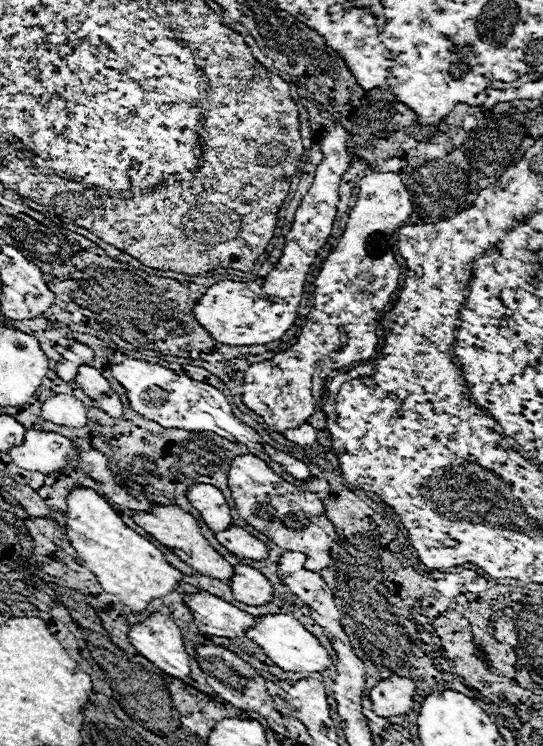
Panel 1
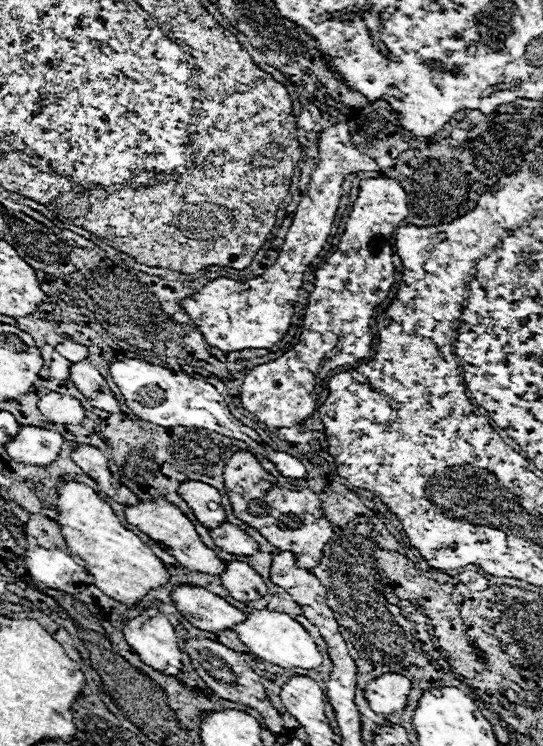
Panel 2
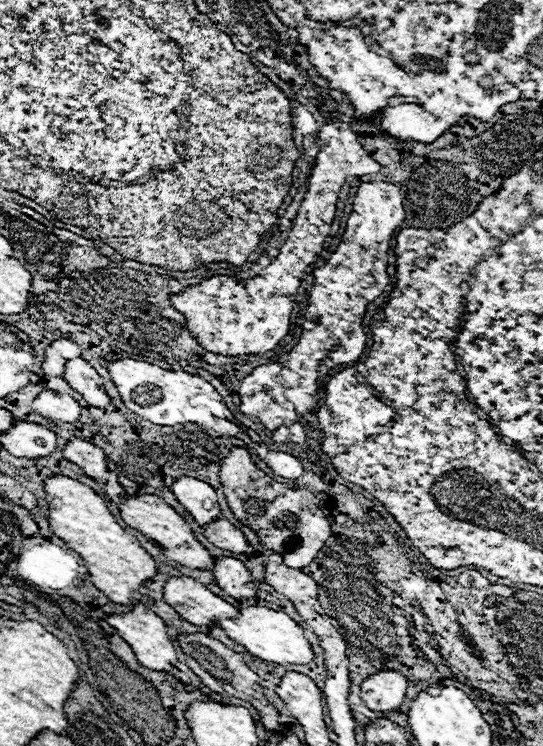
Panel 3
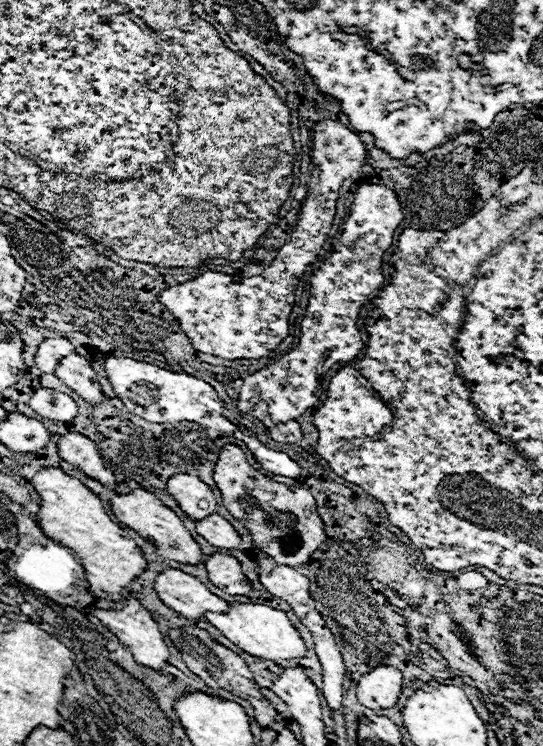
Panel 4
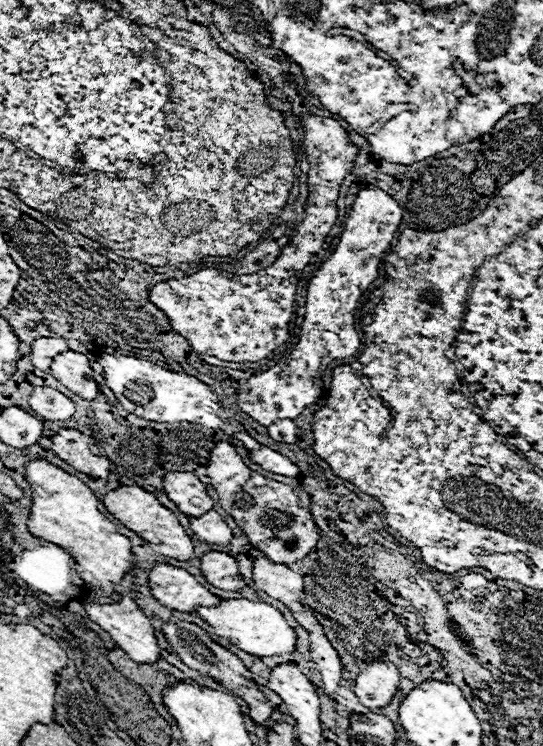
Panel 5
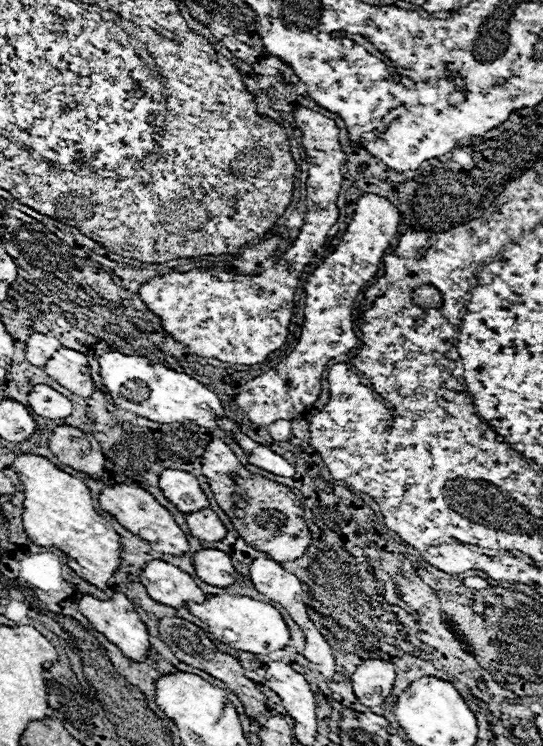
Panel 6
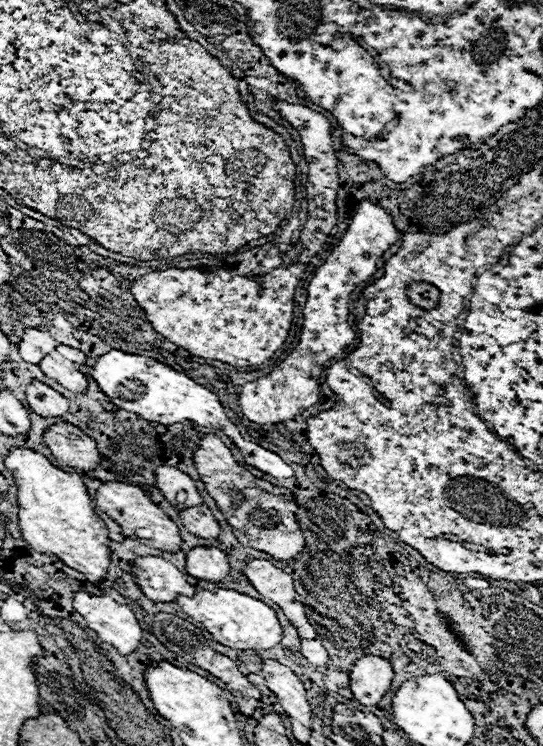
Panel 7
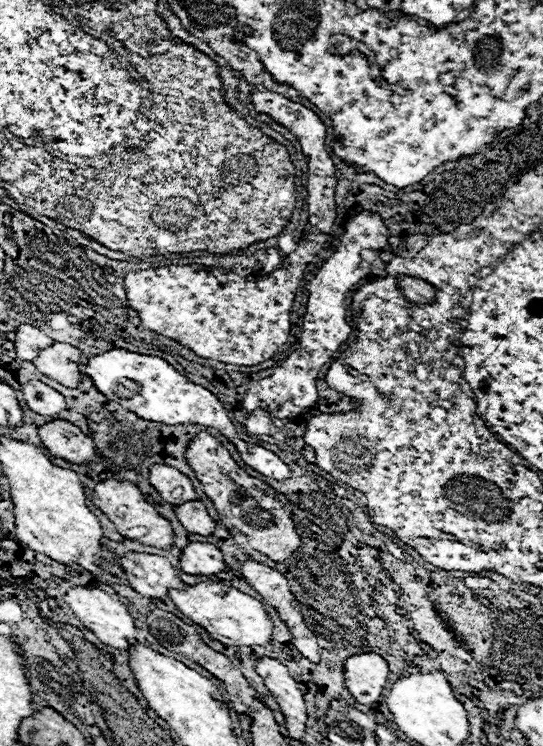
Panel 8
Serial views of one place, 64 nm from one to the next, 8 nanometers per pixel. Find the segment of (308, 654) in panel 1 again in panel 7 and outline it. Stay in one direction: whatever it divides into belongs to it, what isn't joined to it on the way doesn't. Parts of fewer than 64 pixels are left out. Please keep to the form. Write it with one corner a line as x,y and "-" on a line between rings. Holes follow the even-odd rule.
216,588
214,592
202,590
194,598
178,596
178,606
188,616
202,622
206,626
206,630
214,636
214,640
228,646
228,648
236,648
236,650
270,650
276,644
280,644
280,640
282,640
282,626
278,622
276,612
268,604
264,604
256,598
250,598
246,594
240,594
236,590

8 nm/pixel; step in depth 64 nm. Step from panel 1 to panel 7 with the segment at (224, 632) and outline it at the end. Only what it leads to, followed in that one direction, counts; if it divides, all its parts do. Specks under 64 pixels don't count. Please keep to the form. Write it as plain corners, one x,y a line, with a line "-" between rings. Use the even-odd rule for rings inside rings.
160,556
136,558
132,574
136,578
136,584
142,588
142,592
154,602
176,602
176,596
194,596
196,594
196,588
186,580
186,574
182,570
178,570
172,562
168,562

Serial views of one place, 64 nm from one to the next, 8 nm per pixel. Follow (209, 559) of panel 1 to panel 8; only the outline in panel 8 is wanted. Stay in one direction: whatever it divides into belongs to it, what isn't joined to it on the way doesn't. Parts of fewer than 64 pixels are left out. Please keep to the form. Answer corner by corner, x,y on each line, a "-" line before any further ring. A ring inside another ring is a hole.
104,480
94,488
92,502
116,524
116,530
130,540
136,540
140,544
148,544
154,548
168,550
174,546
174,530
172,524
156,512
152,504
148,504
140,492
138,486
132,482
120,482
120,480

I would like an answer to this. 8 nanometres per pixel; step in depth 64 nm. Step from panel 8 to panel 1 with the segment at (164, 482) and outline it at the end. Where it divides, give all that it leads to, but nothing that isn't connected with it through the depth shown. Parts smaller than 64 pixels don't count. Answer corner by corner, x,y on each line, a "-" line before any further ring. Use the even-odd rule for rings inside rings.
194,484
188,488
186,496
212,532
222,532
232,526
230,508
226,504
224,494
216,486

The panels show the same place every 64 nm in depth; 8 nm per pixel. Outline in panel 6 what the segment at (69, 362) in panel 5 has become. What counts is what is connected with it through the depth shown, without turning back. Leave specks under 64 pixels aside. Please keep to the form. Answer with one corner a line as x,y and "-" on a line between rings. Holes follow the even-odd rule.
60,348
46,364
46,374
52,376
58,384
68,388
72,394
88,398
94,392
94,382
88,372
88,360
82,352

